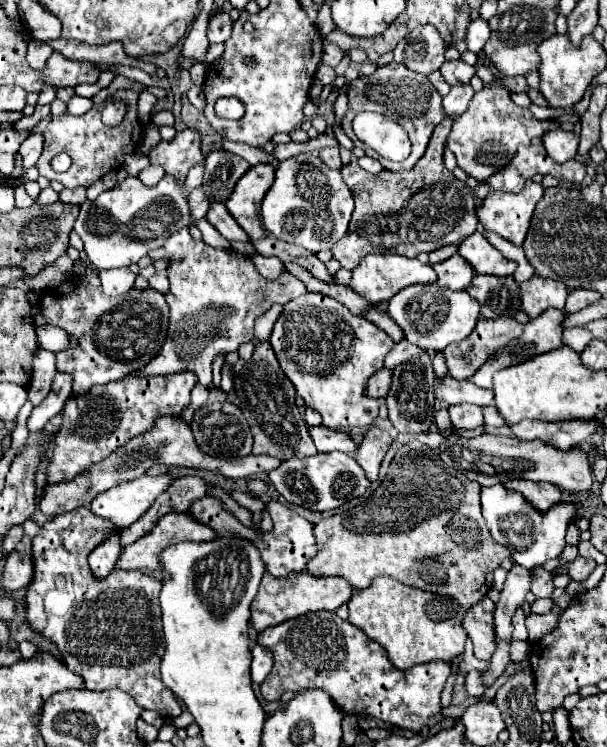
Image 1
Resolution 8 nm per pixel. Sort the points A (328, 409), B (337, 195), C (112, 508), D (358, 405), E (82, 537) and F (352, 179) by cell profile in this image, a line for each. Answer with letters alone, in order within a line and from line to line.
A D
B
C
E
F

